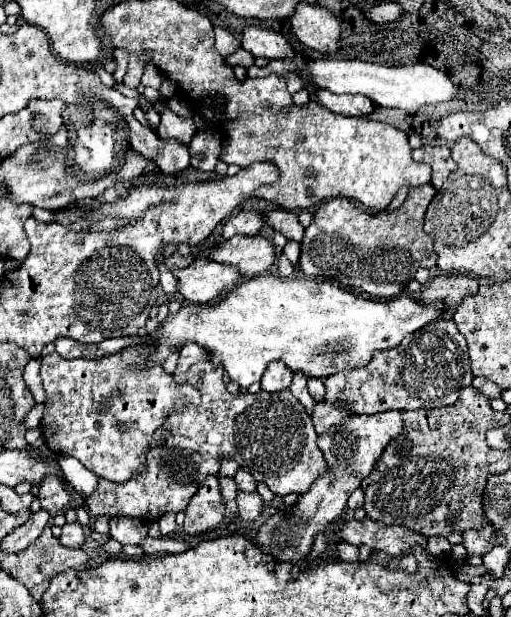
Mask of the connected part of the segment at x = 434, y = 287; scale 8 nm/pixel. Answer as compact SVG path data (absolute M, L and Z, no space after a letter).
M441 274L441 276L435 276L431 282L427 282L423 286L423 294L421 294L421 302L437 302L441 300L445 304L445 310L455 310L461 300L465 296L473 296L477 294L477 288L479 288L479 280L477 276L461 276L461 274Z

